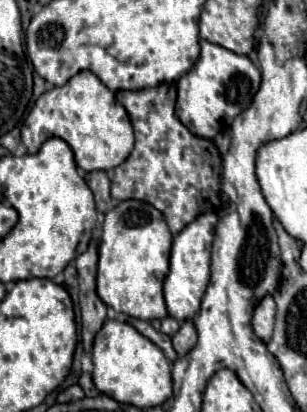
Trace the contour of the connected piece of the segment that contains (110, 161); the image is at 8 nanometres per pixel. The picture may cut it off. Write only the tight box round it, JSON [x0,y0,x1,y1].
[22,70,134,172]

